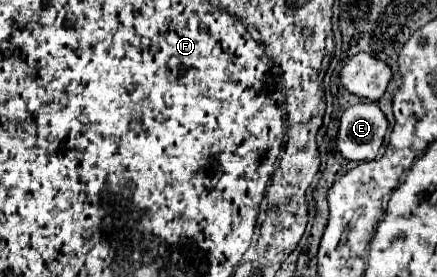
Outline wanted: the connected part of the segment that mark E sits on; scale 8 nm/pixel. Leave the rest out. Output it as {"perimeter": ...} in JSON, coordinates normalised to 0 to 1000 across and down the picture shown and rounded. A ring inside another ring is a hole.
{"perimeter":[[[822,368],[780,419],[771,542],[808,585],[858,578],[886,477],[886,426],[854,368]]]}

